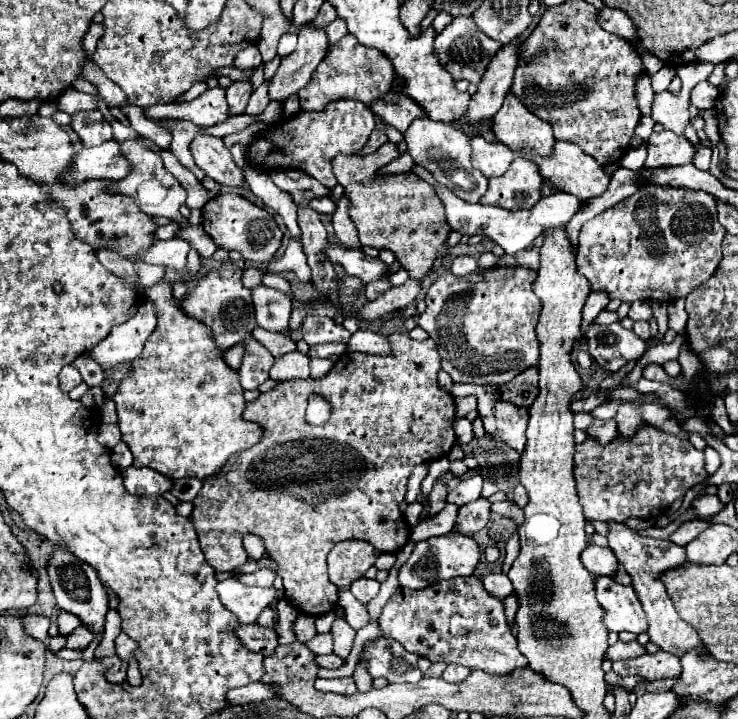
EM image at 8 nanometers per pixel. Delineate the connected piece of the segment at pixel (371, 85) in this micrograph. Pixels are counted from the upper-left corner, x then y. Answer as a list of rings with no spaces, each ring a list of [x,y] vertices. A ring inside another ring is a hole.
[[[346,34],[336,44],[328,46],[324,60],[316,66],[306,88],[298,92],[302,110],[324,110],[324,106],[338,98],[354,98],[370,106],[376,98],[388,94],[394,78],[390,60],[380,51],[362,46],[356,36]]]

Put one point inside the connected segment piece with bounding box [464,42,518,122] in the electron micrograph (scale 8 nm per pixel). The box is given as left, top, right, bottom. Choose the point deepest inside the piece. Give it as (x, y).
(497, 79)

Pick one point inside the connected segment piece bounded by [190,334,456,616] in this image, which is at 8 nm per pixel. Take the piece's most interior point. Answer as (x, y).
(302, 489)

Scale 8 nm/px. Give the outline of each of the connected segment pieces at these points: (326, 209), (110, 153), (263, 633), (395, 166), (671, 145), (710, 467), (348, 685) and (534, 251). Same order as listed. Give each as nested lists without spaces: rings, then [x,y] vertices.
[[[320,198],[320,200],[312,200],[310,208],[316,210],[318,214],[334,214],[336,212],[336,202],[332,198]]]
[[[104,142],[92,148],[80,148],[74,156],[74,164],[64,174],[64,182],[70,186],[84,182],[86,178],[114,178],[122,180],[132,170],[132,164],[120,154],[120,142]]]
[[[260,624],[238,626],[236,636],[242,640],[242,644],[246,648],[250,648],[252,652],[260,652],[262,656],[274,654],[274,650],[278,646],[276,628],[266,628],[266,626],[260,626]]]
[[[406,154],[406,156],[402,156],[402,158],[398,158],[398,160],[394,160],[394,162],[386,164],[386,166],[382,166],[380,174],[390,174],[390,172],[410,172],[410,168],[412,168],[412,156]]]
[[[670,130],[662,132],[652,132],[648,138],[648,158],[646,166],[648,168],[658,168],[658,166],[682,166],[692,162],[694,148],[684,136],[676,136]]]
[[[706,446],[704,448],[704,456],[706,456],[706,470],[708,474],[714,474],[720,466],[720,454],[712,448],[712,446]]]
[[[318,678],[316,682],[318,690],[330,690],[340,694],[352,694],[356,692],[356,684],[352,678]]]
[[[538,238],[538,244],[534,244],[534,248],[520,250],[520,254],[514,254],[516,264],[530,268],[530,270],[536,270],[538,268],[538,248],[540,248],[540,238]]]

